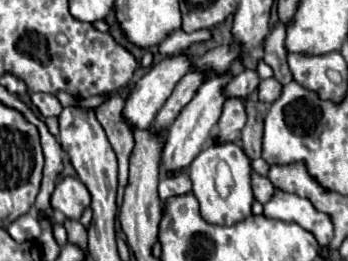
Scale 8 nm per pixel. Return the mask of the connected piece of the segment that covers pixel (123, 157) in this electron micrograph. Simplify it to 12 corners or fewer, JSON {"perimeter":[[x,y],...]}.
{"perimeter":[[115,92],[97,108],[97,120],[119,158],[117,208],[123,204],[133,134]]}

